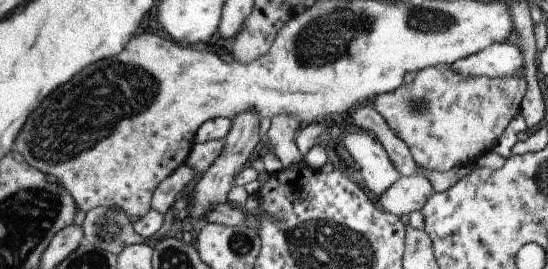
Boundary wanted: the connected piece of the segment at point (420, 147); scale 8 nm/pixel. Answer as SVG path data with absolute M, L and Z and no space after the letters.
M431 66L419 70L409 84L379 94L369 104L383 116L389 130L407 144L413 160L421 168L447 172L455 166L473 166L479 154L497 144L505 126L519 114L525 92L525 78L465 78L451 66Z

